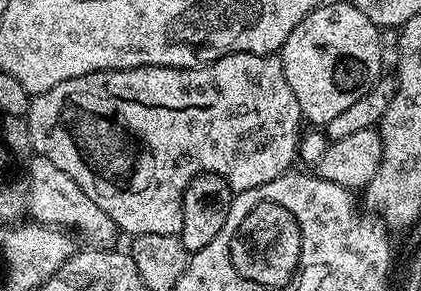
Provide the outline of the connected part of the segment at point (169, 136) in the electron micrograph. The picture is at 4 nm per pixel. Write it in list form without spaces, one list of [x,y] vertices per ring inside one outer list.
[[[229,54],[209,62],[207,66],[141,66],[131,70],[101,70],[76,76],[72,80],[64,80],[64,84],[56,84],[56,88],[48,88],[48,92],[37,95],[31,101],[30,109],[24,117],[32,136],[34,154],[39,158],[52,160],[52,164],[56,164],[60,172],[72,176],[72,180],[76,180],[76,184],[84,188],[84,196],[88,196],[88,200],[92,200],[96,208],[104,211],[114,221],[115,227],[121,233],[123,230],[126,236],[148,232],[157,232],[159,236],[181,235],[184,224],[182,201],[188,184],[200,174],[219,174],[234,192],[256,188],[260,184],[268,184],[268,180],[276,180],[287,173],[293,167],[290,165],[296,162],[300,131],[303,129],[301,126],[304,126],[300,104],[292,88],[288,88],[288,80],[284,76],[282,59],[274,54]]]

